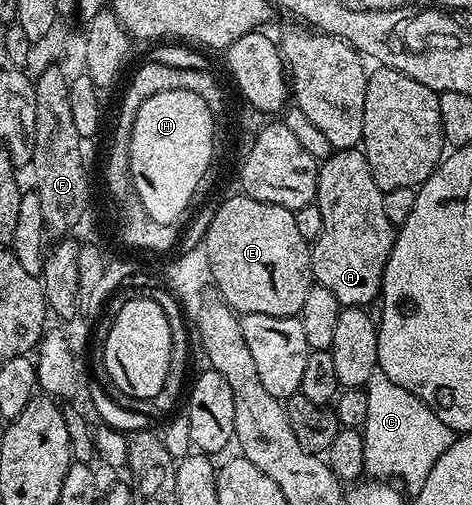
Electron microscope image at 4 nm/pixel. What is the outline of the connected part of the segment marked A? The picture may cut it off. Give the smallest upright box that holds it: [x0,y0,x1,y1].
[311,147,396,308]

